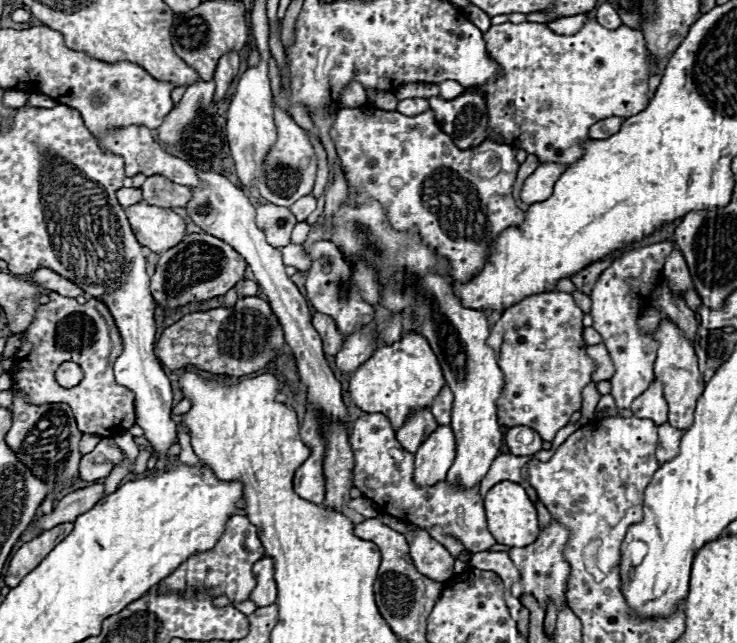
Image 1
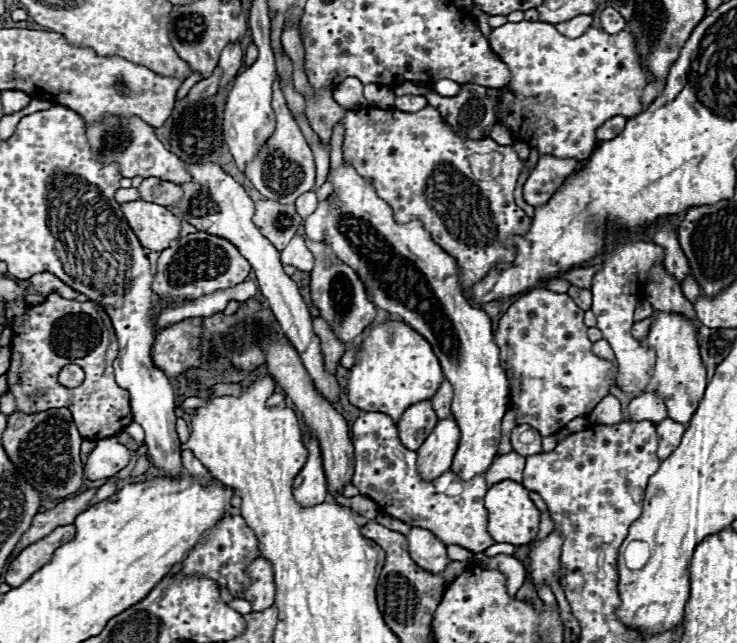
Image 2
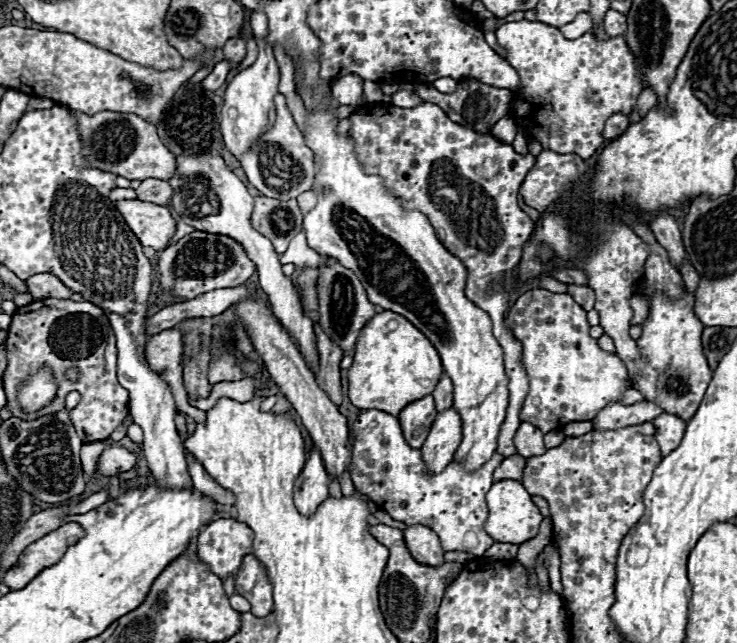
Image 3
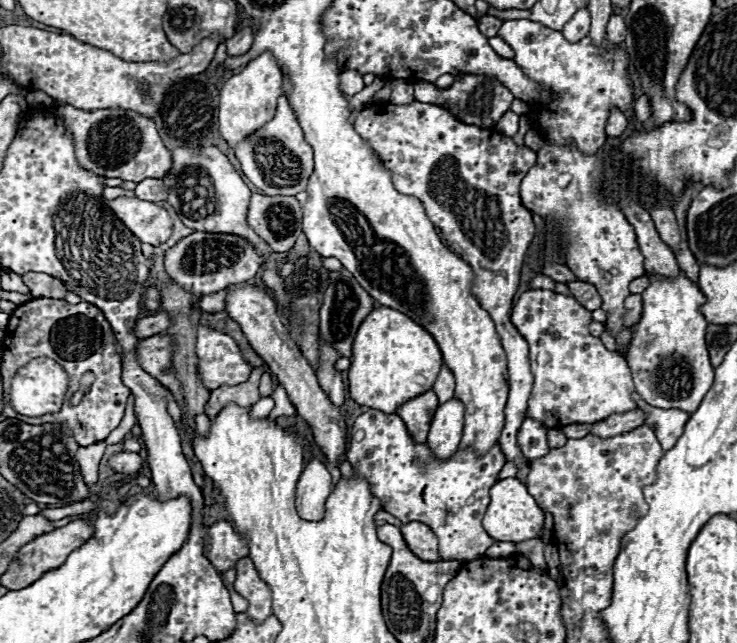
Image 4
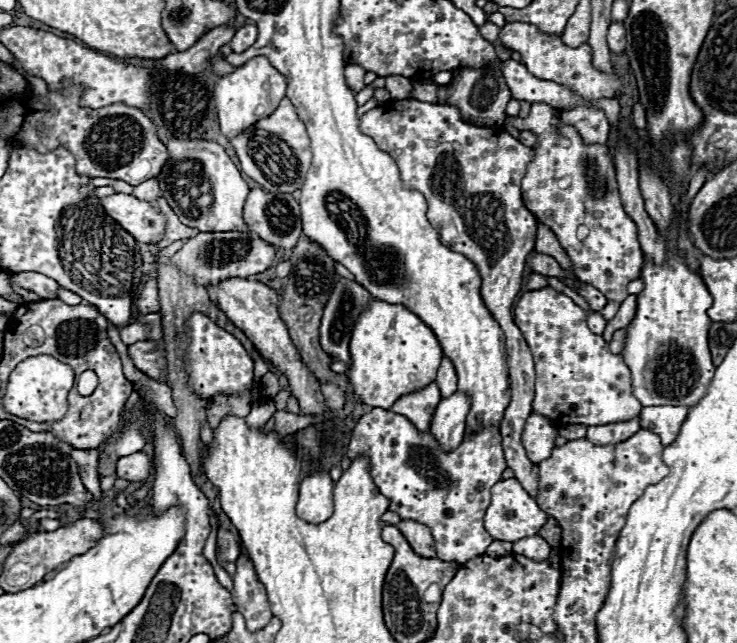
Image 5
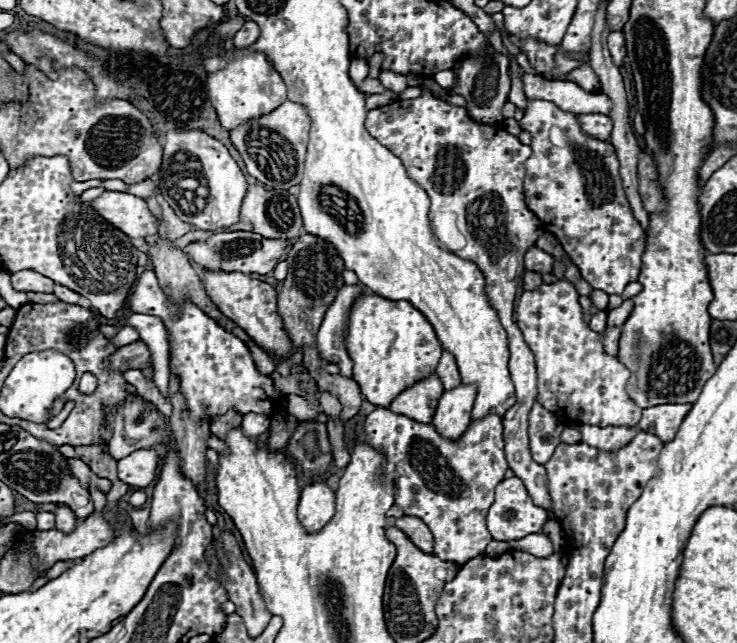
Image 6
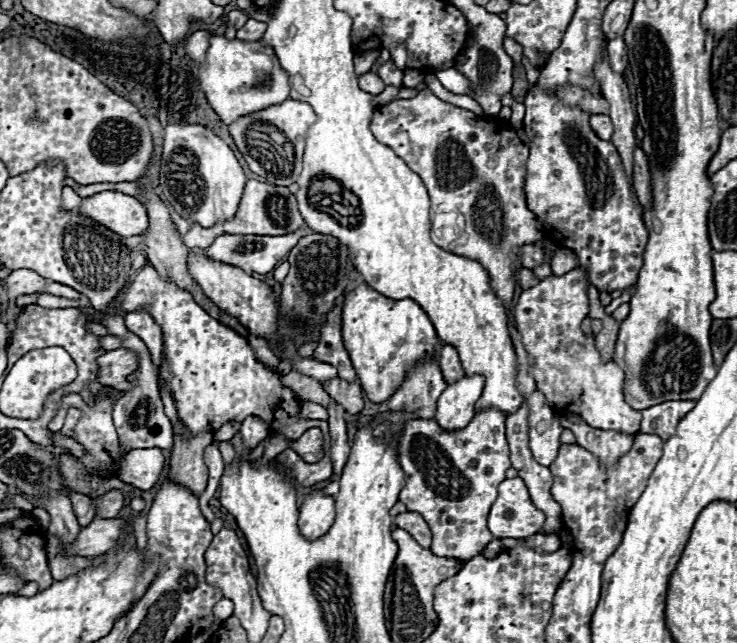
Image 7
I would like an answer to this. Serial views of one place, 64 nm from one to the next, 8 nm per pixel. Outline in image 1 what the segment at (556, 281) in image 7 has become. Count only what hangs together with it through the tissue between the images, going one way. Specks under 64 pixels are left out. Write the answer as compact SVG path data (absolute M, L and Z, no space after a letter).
M540 292L526 296L518 304L504 310L502 318L490 330L488 344L498 354L498 364L504 372L504 394L498 400L498 418L502 426L528 426L536 430L542 440L554 440L556 432L566 426L574 412L582 410L582 390L592 384L592 374L596 370L596 362L588 356L586 340L582 336L584 312L576 306L570 294L566 292Z

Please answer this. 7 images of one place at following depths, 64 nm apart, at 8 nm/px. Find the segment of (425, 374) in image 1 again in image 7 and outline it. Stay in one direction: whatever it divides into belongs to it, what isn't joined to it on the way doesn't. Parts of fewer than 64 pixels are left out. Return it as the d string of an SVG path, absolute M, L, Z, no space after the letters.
M358 284L342 300L342 338L362 382L362 390L372 402L384 402L400 386L408 370L420 360L434 354L440 344L436 330L426 312L414 300L390 300L368 284Z

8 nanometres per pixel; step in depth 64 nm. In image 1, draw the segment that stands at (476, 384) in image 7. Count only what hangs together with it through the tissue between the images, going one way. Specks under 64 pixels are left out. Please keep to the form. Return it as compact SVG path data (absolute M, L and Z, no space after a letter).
M450 424L438 426L416 450L414 480L418 486L434 486L446 478L456 456L456 436Z

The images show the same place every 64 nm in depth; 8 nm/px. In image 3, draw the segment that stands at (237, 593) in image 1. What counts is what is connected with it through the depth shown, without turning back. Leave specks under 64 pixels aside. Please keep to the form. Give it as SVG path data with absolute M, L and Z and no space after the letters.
M234 518L214 520L198 536L198 558L202 562L206 562L212 568L212 572L216 576L220 576L222 580L226 580L228 574L236 576L236 572L238 572L238 568L242 564L242 558L246 554L252 554L252 530L248 526L244 526L244 524L240 524Z

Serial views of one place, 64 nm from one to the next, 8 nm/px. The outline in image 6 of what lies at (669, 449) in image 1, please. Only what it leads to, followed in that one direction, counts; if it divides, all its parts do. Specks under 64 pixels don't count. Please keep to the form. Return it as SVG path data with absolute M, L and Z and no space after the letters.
M660 404L660 406L644 408L638 426L644 432L652 432L652 424L654 424L654 434L660 440L670 442L672 434L676 434L676 426L680 426L684 414L688 414L690 408L692 404Z

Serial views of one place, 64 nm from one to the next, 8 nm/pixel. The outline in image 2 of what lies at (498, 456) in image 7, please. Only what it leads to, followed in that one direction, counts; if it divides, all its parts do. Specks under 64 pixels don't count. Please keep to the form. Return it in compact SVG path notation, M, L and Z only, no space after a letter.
M382 412L360 414L360 418L352 424L352 444L356 460L352 484L360 490L360 494L372 498L382 512L406 522L408 526L432 530L446 546L462 546L474 554L482 554L494 544L492 536L486 530L486 474L478 474L472 480L462 480L456 472L448 470L432 482L422 480L416 466L416 452L408 450L400 442L394 420Z

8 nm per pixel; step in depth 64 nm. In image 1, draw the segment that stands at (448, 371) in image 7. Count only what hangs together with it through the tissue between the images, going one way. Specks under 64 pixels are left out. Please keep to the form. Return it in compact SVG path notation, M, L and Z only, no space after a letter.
M444 386L440 390L440 394L436 396L436 400L430 406L434 418L438 420L438 424L450 424L450 410L452 410L452 392L448 386Z

